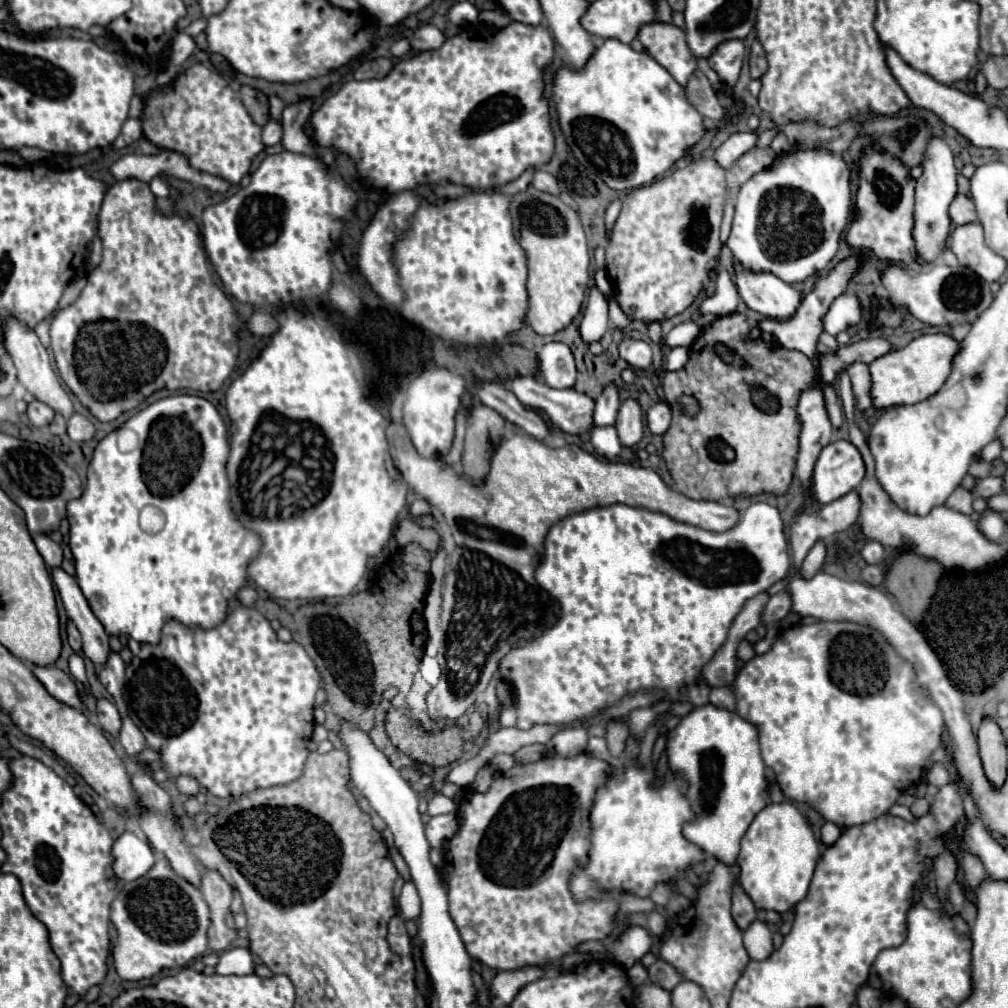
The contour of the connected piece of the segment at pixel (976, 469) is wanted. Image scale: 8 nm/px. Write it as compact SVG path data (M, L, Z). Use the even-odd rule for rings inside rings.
M976 460L976 462L972 462L968 474L976 476L976 478L986 478L990 474L990 464L984 462L984 460Z

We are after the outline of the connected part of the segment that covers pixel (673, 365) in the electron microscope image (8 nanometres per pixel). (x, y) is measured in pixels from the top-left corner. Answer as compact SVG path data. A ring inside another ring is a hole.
M672 348L666 356L668 370L682 370L688 362L688 348Z

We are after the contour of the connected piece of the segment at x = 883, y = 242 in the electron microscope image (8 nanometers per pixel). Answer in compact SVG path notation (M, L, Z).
M868 148L862 154L860 188L856 196L856 218L846 234L846 240L856 250L870 250L878 258L904 262L912 270L922 266L916 262L916 244L912 238L914 230L914 186L910 170L900 162L880 162L880 154L872 154Z

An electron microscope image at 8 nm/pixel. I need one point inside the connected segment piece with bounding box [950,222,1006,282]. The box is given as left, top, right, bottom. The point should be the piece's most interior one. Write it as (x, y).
(967, 241)

